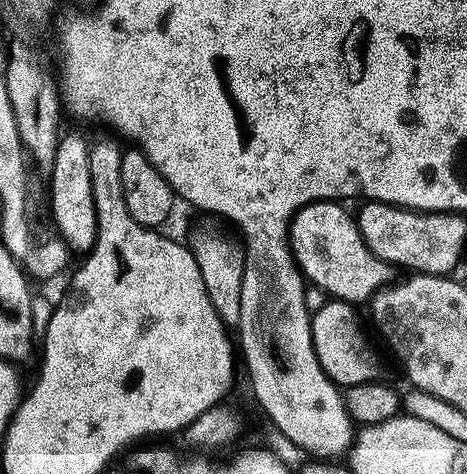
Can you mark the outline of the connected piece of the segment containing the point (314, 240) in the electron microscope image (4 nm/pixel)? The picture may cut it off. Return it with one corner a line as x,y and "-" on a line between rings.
322,202
298,212
291,225
293,256
306,281
326,292
326,297
354,306
368,305
382,288
394,283
395,269
371,254
356,219
345,208
341,202

